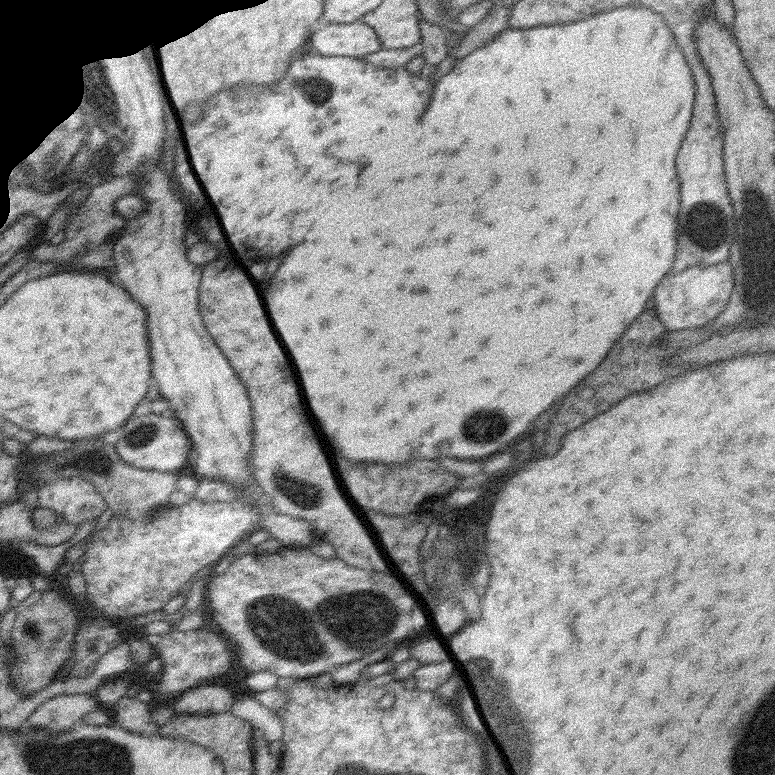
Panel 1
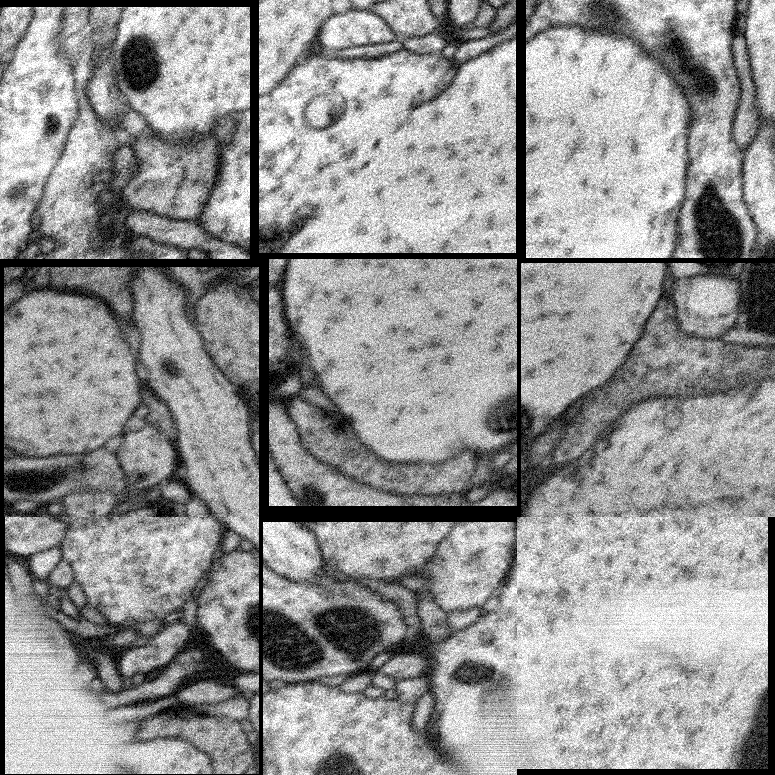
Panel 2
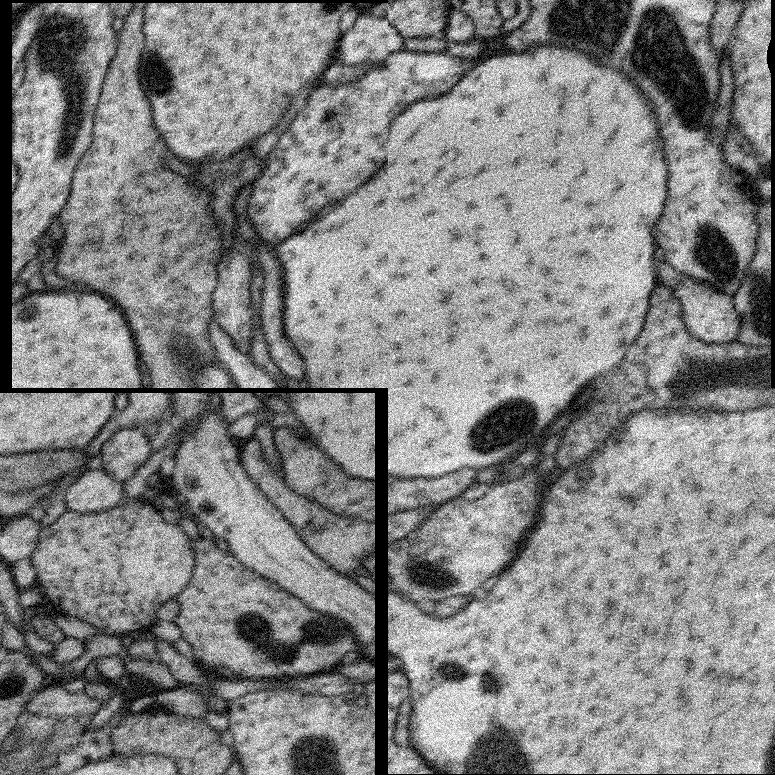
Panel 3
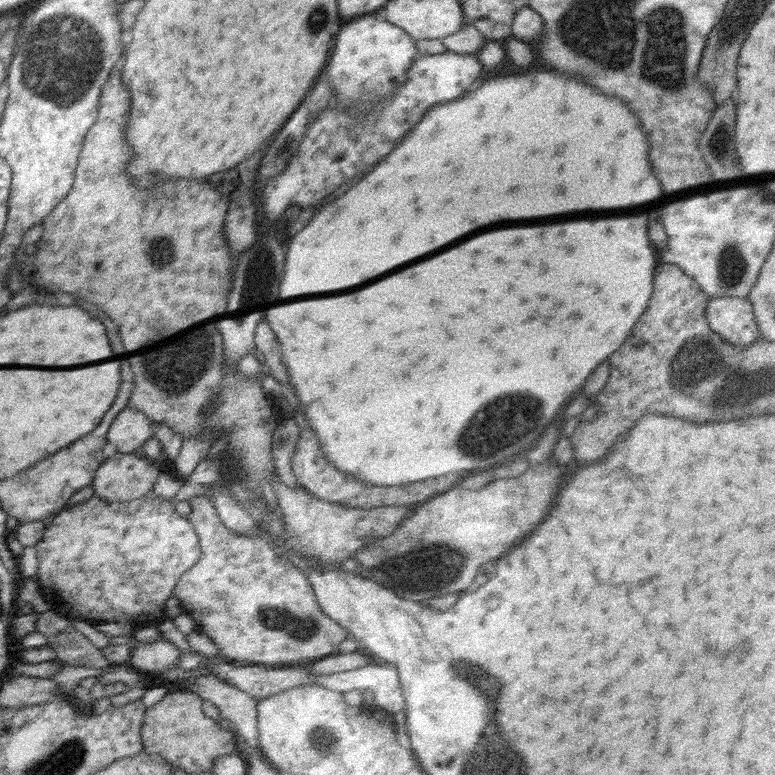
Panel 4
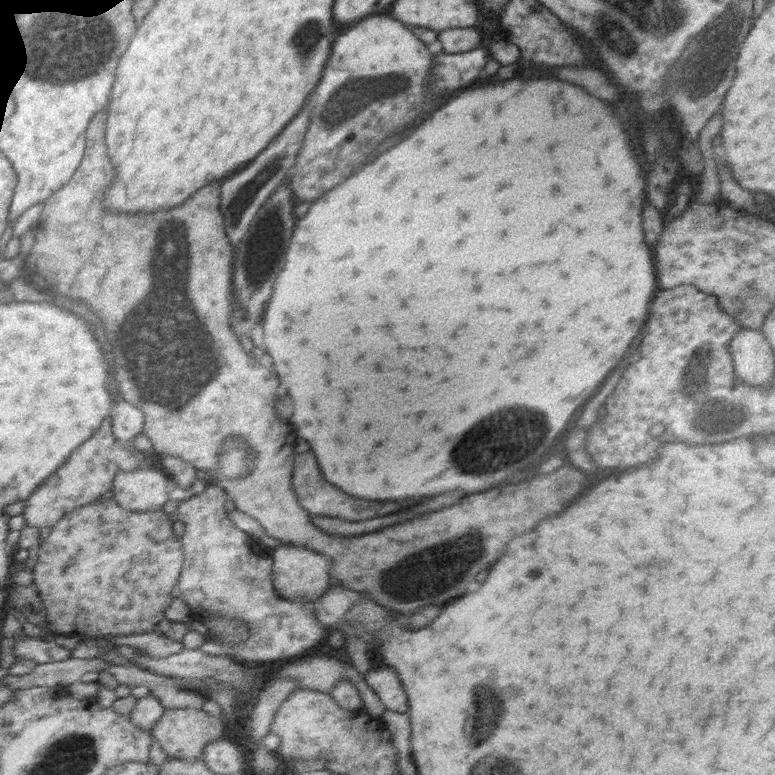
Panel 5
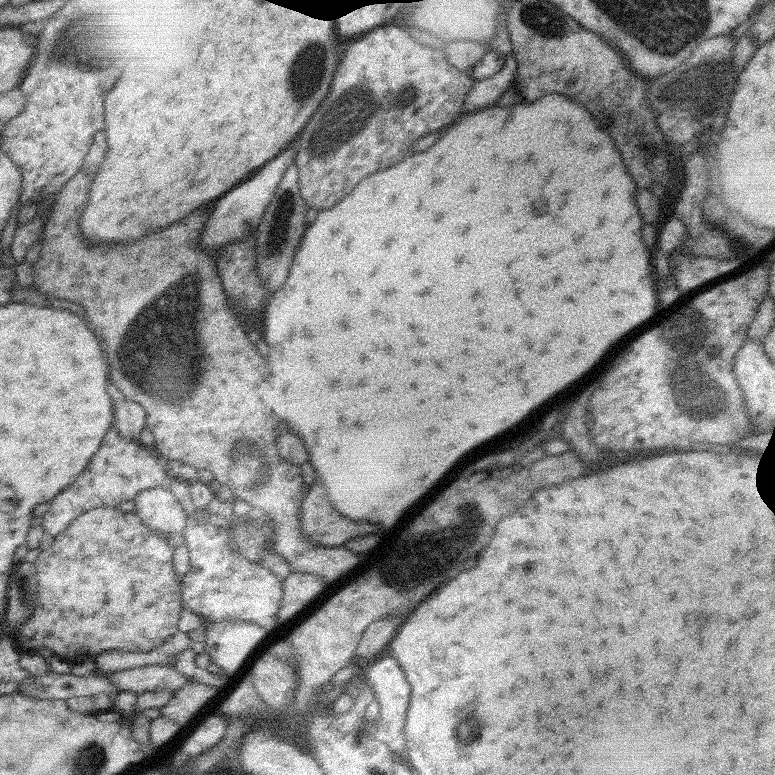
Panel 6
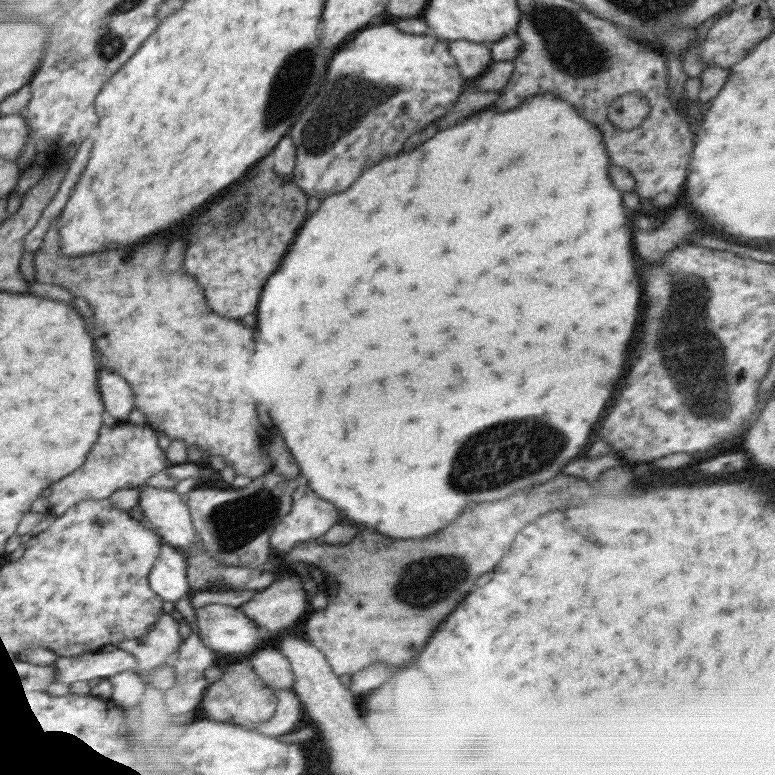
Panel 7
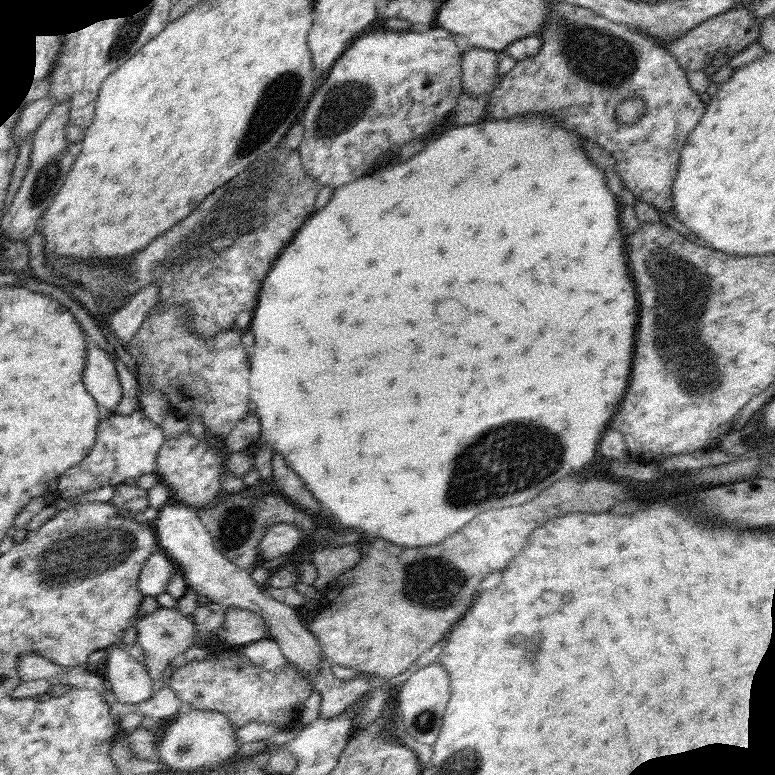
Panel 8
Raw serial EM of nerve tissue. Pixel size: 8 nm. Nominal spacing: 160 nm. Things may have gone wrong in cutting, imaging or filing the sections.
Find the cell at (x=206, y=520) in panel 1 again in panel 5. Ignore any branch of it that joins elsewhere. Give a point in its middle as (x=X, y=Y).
(x=103, y=571)

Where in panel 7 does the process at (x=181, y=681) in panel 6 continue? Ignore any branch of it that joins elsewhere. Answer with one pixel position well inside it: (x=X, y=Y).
(x=103, y=665)

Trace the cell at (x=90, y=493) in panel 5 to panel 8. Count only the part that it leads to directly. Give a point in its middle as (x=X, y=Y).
(x=127, y=446)

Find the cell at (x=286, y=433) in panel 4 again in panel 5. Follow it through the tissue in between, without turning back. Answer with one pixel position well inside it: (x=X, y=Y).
(x=337, y=528)

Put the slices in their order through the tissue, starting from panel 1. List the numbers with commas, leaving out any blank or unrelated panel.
1, 2, 3, 4, 5, 6, 7, 8

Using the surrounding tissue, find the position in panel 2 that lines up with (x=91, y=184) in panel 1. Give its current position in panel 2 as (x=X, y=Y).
(x=72, y=196)

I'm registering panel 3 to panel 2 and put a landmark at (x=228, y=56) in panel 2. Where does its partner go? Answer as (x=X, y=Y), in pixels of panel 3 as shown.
(x=248, y=51)

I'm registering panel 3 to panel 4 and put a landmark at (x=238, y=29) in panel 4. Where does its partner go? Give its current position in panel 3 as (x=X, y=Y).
(x=248, y=28)

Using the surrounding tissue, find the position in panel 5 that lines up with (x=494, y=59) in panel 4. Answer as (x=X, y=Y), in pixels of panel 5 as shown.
(x=492, y=52)

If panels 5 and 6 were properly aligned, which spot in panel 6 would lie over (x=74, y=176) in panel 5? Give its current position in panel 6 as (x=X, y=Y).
(x=77, y=180)

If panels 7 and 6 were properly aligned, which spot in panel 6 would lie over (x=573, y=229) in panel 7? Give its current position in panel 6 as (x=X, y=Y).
(x=583, y=241)

